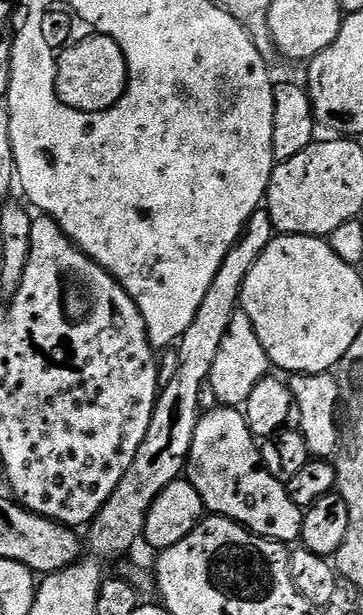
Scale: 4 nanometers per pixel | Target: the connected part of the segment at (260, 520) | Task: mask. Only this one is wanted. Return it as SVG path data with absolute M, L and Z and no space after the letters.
M217 407L201 416L194 431L194 443L188 452L186 480L192 484L194 491L198 491L205 510L209 514L217 517L229 517L230 520L243 525L245 529L271 541L285 543L300 541L304 510L296 506L294 499L290 499L287 484L274 479L274 475L270 475L270 471L266 471L260 458L258 438L250 431L248 420L239 408Z

